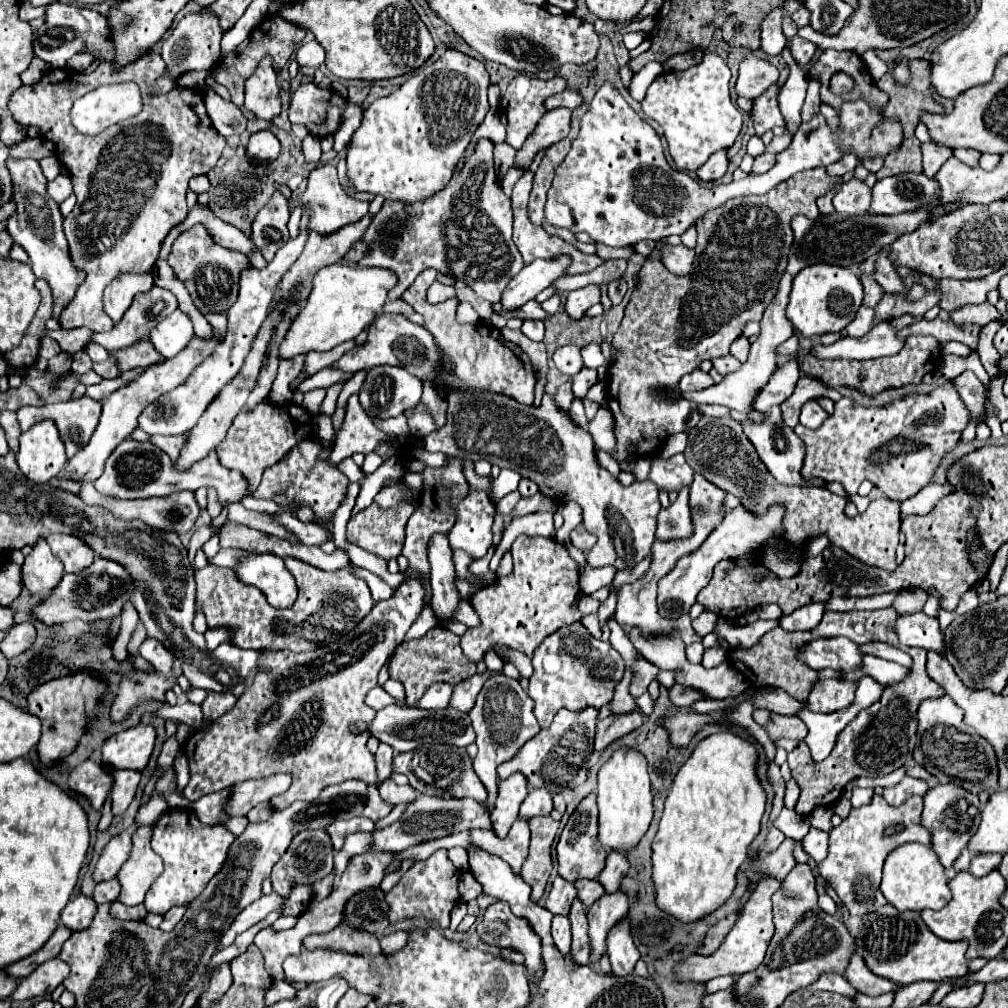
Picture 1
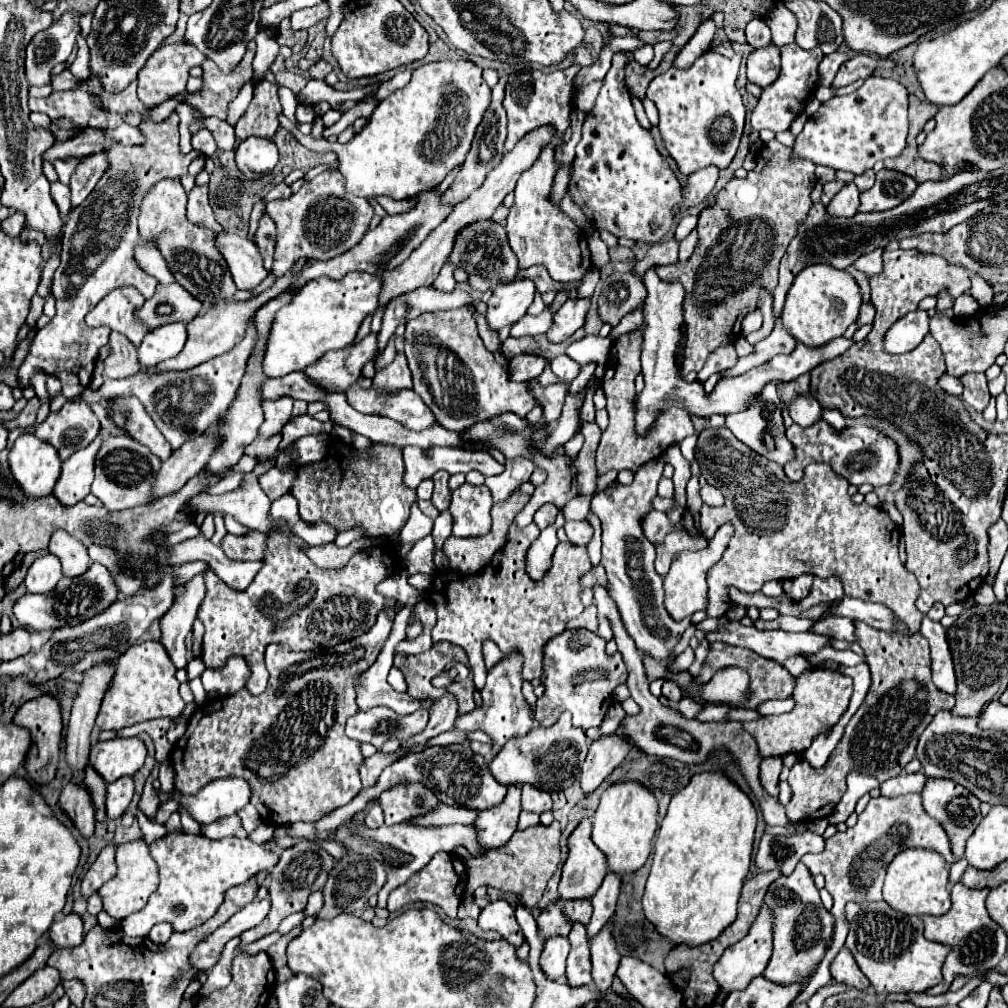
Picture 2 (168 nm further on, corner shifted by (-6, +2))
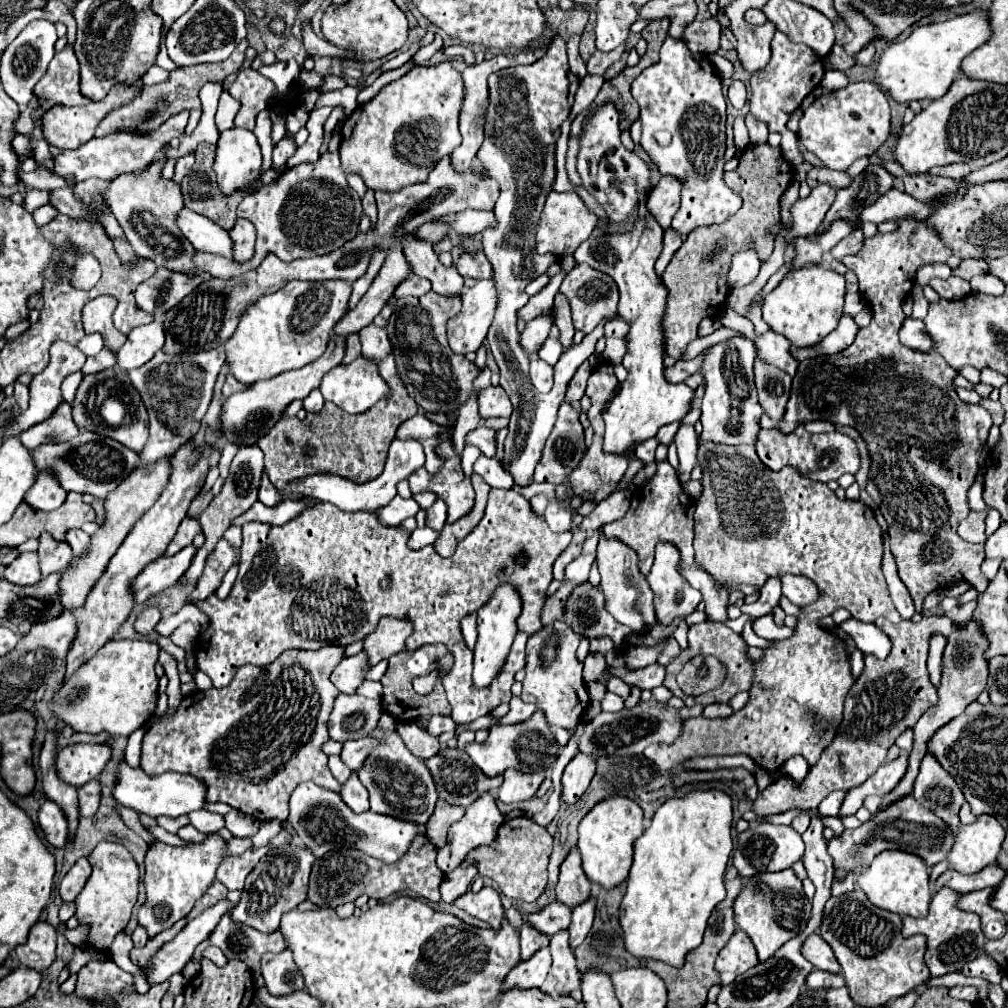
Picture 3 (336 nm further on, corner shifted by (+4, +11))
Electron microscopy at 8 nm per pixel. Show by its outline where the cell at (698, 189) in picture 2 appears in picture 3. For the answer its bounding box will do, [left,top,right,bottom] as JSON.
[648,175,682,229]

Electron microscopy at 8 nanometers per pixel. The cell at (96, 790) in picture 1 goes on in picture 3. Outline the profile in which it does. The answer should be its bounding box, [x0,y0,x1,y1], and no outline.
[38,799,68,847]

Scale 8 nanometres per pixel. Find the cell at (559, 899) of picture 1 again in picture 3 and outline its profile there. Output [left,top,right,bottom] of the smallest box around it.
[520,923,550,959]

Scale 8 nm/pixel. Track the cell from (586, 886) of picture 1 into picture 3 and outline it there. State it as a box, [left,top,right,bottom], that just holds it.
[528,901,572,937]

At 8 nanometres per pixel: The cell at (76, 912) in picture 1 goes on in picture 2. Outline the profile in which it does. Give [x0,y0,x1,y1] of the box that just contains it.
[48,914,82,950]

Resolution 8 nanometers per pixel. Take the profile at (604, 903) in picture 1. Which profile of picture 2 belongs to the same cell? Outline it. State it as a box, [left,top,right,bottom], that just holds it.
[590,922,620,992]

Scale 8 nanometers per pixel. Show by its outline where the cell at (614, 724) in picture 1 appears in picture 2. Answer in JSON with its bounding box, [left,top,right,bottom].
[578,734,630,794]

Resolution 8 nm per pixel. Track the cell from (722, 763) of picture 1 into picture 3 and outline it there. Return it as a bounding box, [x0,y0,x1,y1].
[618,789,734,967]

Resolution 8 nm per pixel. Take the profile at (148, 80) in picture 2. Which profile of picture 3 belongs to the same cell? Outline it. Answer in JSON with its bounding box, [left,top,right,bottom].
[42,79,142,149]

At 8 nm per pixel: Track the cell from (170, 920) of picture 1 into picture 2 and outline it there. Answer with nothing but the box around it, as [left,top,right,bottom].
[148,922,172,944]

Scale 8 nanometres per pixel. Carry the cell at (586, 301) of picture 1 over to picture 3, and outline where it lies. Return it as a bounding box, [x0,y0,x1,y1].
[520,309,556,353]

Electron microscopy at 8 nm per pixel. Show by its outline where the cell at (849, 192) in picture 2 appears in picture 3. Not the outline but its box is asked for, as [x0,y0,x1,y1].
[788,185,836,243]

